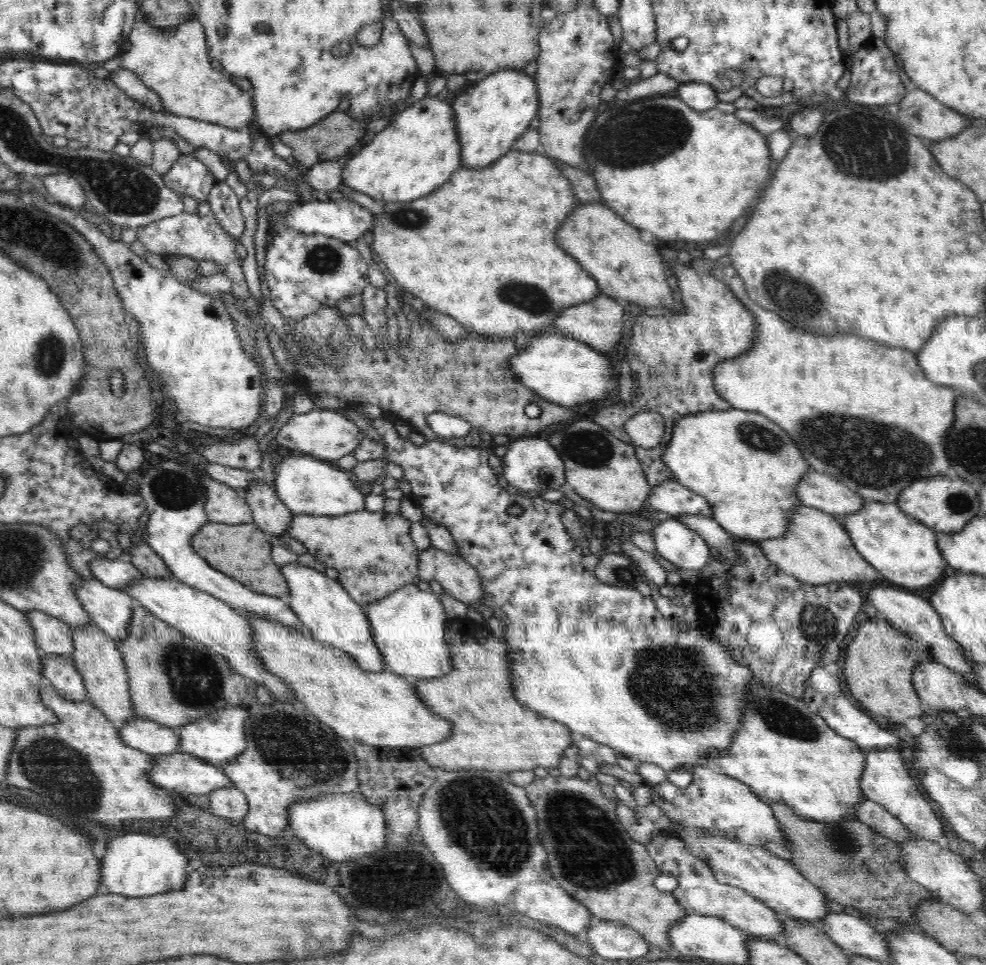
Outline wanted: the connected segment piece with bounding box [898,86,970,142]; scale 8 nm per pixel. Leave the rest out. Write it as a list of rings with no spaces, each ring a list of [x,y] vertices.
[[[916,86],[908,90],[899,104],[902,124],[913,136],[925,141],[956,136],[960,130],[970,126],[964,116],[946,108],[932,94],[916,90]]]

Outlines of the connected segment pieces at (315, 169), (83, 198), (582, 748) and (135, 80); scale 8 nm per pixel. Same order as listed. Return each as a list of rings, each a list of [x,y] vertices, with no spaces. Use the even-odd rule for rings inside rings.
[[[344,154],[339,159],[324,161],[309,167],[301,173],[301,179],[316,190],[332,193],[342,188],[342,171],[352,154]]]
[[[54,174],[54,176],[46,176],[44,178],[46,190],[55,198],[55,203],[70,208],[87,208],[87,195],[83,186],[74,178],[68,178],[68,175]],[[86,204],[86,206],[84,206]]]
[[[573,733],[572,740],[579,750],[579,763],[592,775],[604,771],[606,764],[618,764],[620,754],[611,746],[600,744],[580,733]]]
[[[116,70],[115,72],[107,74],[111,80],[123,90],[123,92],[140,102],[142,106],[148,106],[149,110],[153,112],[164,113],[164,107],[162,107],[162,101],[158,94],[155,94],[152,89],[145,86],[136,74],[130,70]]]

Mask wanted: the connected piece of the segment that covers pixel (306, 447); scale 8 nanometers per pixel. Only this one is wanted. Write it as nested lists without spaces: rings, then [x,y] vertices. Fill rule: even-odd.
[[[314,409],[306,414],[293,414],[276,434],[275,442],[316,459],[333,461],[352,453],[364,436],[353,421],[336,410]]]

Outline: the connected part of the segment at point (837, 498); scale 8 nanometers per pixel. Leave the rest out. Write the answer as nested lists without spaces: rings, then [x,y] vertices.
[[[808,470],[796,484],[796,497],[800,504],[818,509],[831,515],[844,516],[862,510],[864,500],[858,493],[848,489],[843,482],[828,474]]]

